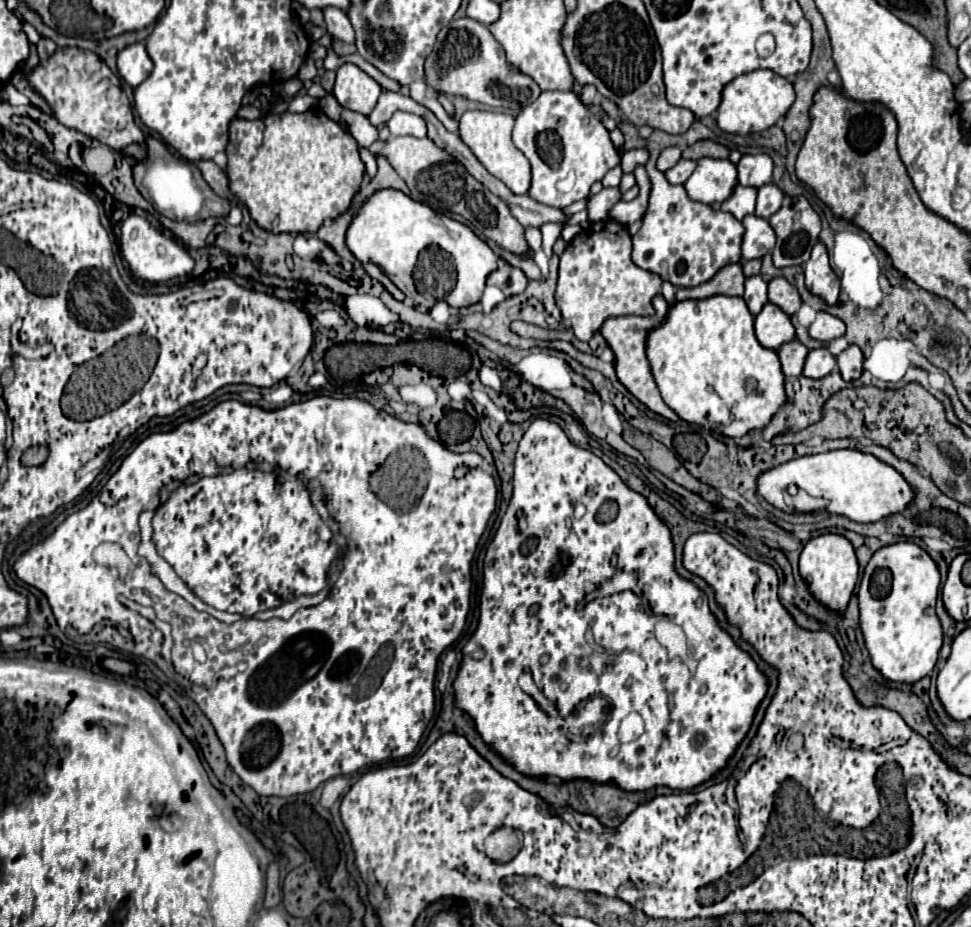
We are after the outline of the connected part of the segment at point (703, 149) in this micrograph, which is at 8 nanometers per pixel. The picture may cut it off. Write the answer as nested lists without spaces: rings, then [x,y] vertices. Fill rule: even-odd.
[[[702,140],[702,142],[696,142],[692,146],[688,146],[684,152],[682,152],[682,158],[686,160],[700,160],[700,158],[718,158],[718,160],[726,160],[730,156],[730,150],[716,144],[716,142],[710,142],[710,140]]]

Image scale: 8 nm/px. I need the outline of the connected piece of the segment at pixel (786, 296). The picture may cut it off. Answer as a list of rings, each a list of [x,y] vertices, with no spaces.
[[[774,278],[768,284],[768,300],[782,308],[788,316],[796,314],[802,306],[798,290],[786,278]]]

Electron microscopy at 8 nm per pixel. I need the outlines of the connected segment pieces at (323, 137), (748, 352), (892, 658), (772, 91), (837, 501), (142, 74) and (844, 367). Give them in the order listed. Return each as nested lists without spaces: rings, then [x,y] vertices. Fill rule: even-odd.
[[[318,108],[302,114],[270,114],[258,120],[234,118],[226,154],[232,194],[248,206],[260,228],[274,234],[316,232],[326,218],[342,216],[364,176],[354,136]]]
[[[712,296],[706,300],[676,302],[676,306],[670,306],[670,316],[664,324],[650,332],[646,346],[652,374],[664,402],[690,424],[716,430],[728,438],[740,438],[752,430],[762,430],[788,402],[778,354],[762,348],[756,340],[754,316],[742,298]]]
[[[912,542],[884,546],[870,558],[858,590],[860,628],[872,666],[886,680],[914,684],[934,670],[942,646],[942,626],[934,612],[938,588],[938,566]]]
[[[754,70],[734,78],[734,82],[728,82],[724,86],[722,102],[718,104],[716,110],[716,124],[720,130],[730,134],[744,136],[752,132],[764,132],[784,118],[792,102],[794,102],[794,88],[786,78],[774,74],[772,70]]]
[[[832,450],[802,456],[760,472],[756,480],[756,494],[782,512],[790,512],[790,498],[798,496],[798,492],[824,498],[830,514],[840,514],[854,522],[878,522],[884,516],[902,512],[914,496],[908,482],[892,466],[858,450]]]
[[[130,44],[118,54],[118,74],[132,86],[140,86],[152,72],[154,64],[144,48],[144,44]]]
[[[848,346],[848,350],[844,350],[836,360],[838,360],[838,370],[840,370],[840,376],[844,378],[844,382],[852,384],[852,382],[860,380],[862,370],[864,370],[862,368],[864,356],[858,346]]]

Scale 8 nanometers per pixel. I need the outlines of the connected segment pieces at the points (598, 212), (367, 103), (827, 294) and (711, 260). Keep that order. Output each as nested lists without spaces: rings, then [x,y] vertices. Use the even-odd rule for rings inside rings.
[[[602,188],[598,194],[590,194],[586,198],[586,208],[588,208],[588,220],[590,222],[600,222],[608,218],[608,210],[620,200],[620,190],[618,188]]]
[[[346,62],[338,68],[334,96],[344,108],[368,116],[374,110],[380,92],[382,92],[380,84],[372,80],[364,70],[360,70],[356,64]]]
[[[818,242],[812,248],[810,260],[804,264],[804,276],[806,276],[806,288],[824,300],[824,304],[834,306],[838,302],[840,294],[840,278],[834,274],[834,270],[828,264],[828,252],[822,242]]]
[[[648,148],[648,154],[650,158],[646,162],[646,172],[650,176],[652,190],[642,228],[632,236],[632,262],[642,270],[658,274],[672,286],[700,286],[702,282],[714,278],[714,274],[724,266],[742,260],[740,244],[744,226],[728,212],[714,210],[708,204],[690,200],[684,186],[670,184],[656,168],[654,158],[660,156],[660,150]]]

